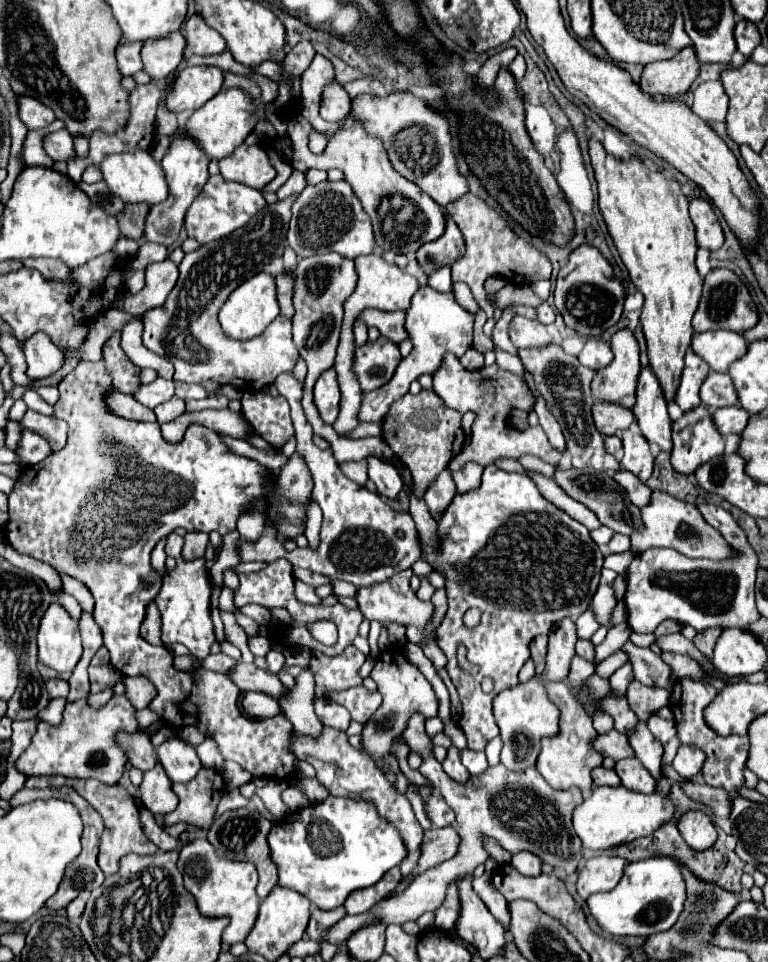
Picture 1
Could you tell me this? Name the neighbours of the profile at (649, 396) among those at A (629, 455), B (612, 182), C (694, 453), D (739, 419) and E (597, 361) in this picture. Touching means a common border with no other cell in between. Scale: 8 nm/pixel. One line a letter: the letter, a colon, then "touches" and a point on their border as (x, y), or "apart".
A: touches (645, 438)
B: touches (659, 384)
C: touches (671, 437)
D: apart
E: apart

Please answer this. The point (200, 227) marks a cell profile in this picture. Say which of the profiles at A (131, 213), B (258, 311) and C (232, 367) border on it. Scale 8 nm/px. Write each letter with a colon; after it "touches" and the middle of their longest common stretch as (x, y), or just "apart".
A: apart
B: apart
C: touches (236, 230)

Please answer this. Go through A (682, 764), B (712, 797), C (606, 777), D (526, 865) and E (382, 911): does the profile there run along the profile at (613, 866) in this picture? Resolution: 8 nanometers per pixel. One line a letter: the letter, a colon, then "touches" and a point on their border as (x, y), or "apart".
A: apart
B: apart
C: apart
D: apart
E: touches (581, 865)

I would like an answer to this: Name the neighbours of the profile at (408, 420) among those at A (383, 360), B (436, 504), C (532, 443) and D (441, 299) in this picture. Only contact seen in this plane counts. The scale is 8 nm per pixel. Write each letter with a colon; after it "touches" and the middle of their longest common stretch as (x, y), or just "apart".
A: apart
B: touches (433, 479)
C: touches (444, 401)
D: touches (392, 404)

